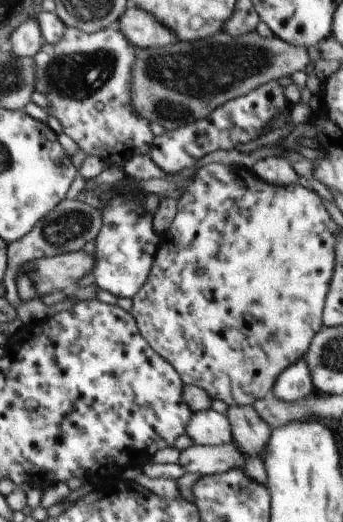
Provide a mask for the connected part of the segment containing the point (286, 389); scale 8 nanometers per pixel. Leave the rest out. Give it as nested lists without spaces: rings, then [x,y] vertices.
[[[301,359],[278,375],[271,392],[281,401],[293,402],[307,397],[313,388],[308,365]]]

